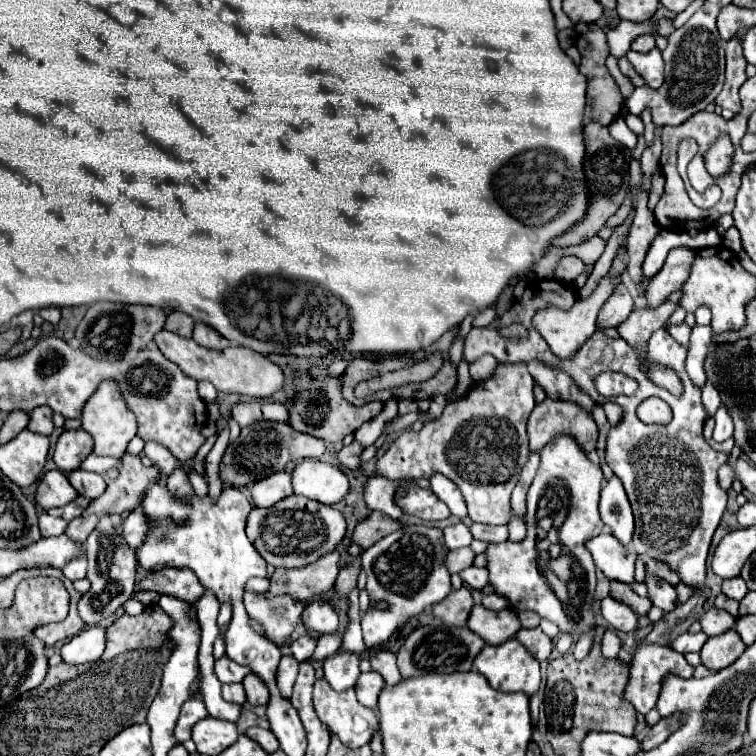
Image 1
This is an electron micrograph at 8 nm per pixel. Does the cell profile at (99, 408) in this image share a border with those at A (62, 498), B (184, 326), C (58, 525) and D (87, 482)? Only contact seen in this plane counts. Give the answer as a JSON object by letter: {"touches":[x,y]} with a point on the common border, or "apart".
{"A":"apart","B":"apart","C":"apart","D":"apart"}

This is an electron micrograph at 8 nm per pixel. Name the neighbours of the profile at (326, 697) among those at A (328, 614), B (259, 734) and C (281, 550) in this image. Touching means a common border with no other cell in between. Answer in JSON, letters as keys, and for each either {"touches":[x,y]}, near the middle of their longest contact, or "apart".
{"A":"apart","B":"apart","C":"apart"}

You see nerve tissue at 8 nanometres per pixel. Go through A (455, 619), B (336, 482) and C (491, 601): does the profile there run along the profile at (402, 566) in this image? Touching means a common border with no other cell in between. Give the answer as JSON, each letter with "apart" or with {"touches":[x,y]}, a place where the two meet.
{"A":{"touches":[440,600]},"B":"apart","C":"apart"}

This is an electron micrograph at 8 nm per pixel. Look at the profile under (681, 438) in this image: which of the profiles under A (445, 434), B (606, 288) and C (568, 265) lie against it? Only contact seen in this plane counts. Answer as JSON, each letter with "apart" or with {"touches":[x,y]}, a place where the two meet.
{"A":{"touches":[513,363]},"B":{"touches":[544,338]},"C":{"touches":[560,280]}}

